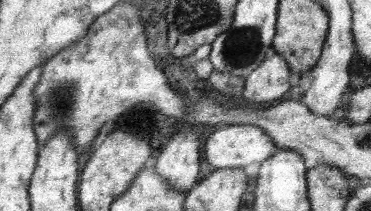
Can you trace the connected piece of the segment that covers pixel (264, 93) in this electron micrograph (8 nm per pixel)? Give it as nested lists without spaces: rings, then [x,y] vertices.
[[[278,53],[265,58],[245,79],[240,101],[253,106],[271,105],[289,91],[291,71],[285,58]]]

